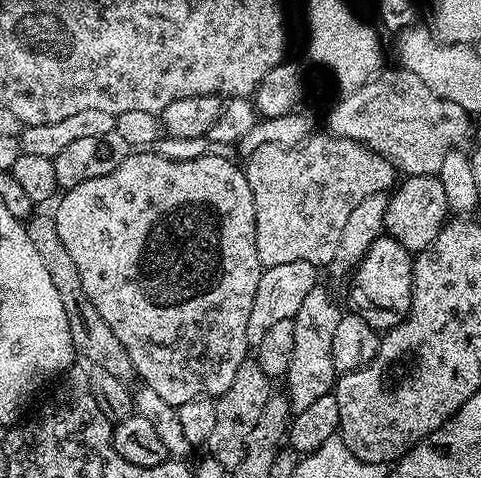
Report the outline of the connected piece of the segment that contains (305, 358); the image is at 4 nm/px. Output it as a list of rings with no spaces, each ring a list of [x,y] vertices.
[[[316,284],[305,296],[304,303],[293,319],[293,356],[289,360],[289,368],[285,375],[287,382],[287,398],[291,401],[292,411],[298,412],[313,404],[318,397],[332,393],[337,381],[337,371],[333,364],[333,332],[337,332],[337,324],[341,317],[341,309],[331,299],[329,291],[323,284]]]

